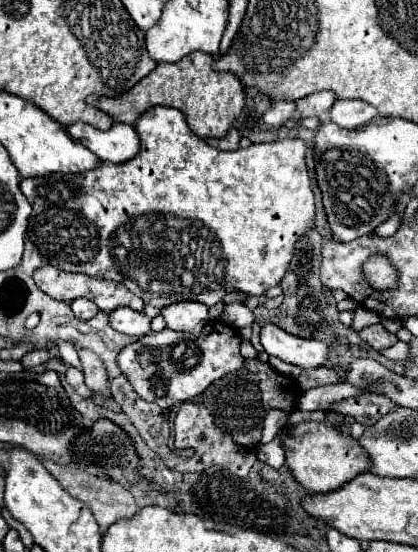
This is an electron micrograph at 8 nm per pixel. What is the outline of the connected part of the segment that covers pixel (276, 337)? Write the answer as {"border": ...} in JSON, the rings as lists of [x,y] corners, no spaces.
{"border":[[[271,321],[261,325],[259,337],[261,337],[263,349],[269,355],[275,355],[275,357],[279,357],[287,363],[299,365],[303,369],[321,367],[327,359],[327,353],[329,353],[327,345],[323,341],[303,339],[303,337],[291,335]]]}

